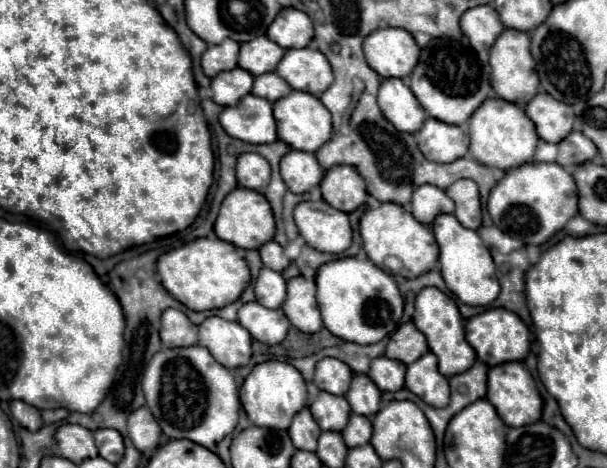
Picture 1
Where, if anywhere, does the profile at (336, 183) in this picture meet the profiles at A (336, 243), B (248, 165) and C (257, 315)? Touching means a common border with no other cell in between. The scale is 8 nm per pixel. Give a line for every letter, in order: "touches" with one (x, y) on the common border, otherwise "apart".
A: touches (332, 206)
B: apart
C: apart

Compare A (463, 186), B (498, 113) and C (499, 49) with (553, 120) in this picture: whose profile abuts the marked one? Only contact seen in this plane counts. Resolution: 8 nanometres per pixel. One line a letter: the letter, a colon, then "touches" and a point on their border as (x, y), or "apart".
A: apart
B: touches (532, 122)
C: touches (531, 98)

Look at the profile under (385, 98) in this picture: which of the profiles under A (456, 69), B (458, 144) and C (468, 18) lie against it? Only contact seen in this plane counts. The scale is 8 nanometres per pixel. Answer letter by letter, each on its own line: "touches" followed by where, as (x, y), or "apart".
A: touches (417, 100)
B: touches (421, 125)
C: apart

